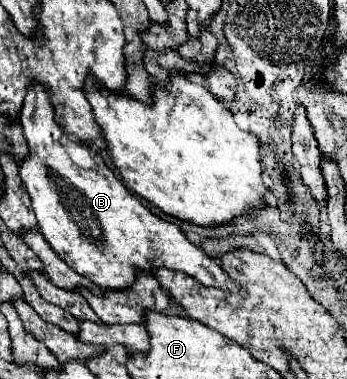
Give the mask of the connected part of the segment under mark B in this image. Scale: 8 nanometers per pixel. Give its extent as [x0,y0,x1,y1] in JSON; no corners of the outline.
[17,86,235,290]

